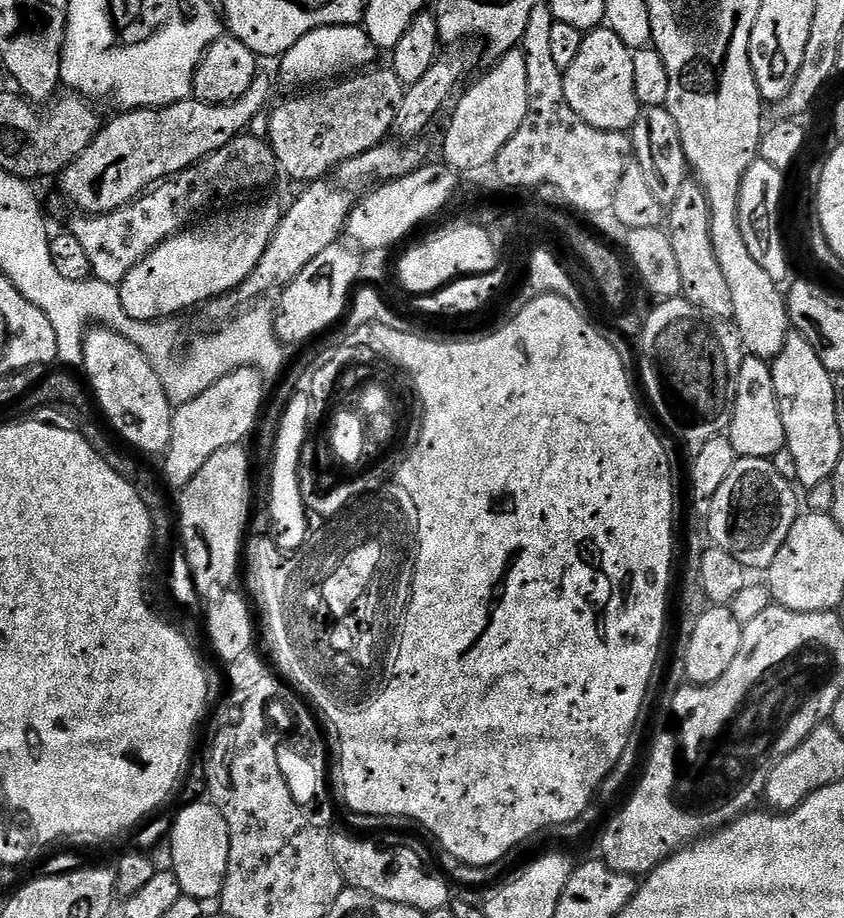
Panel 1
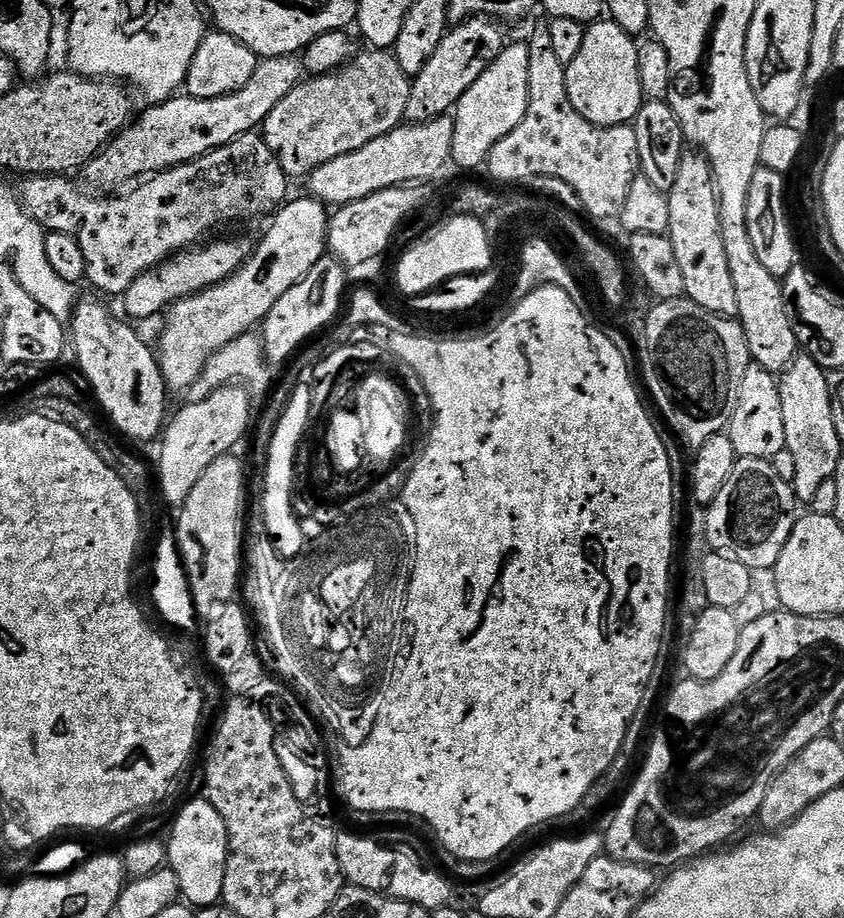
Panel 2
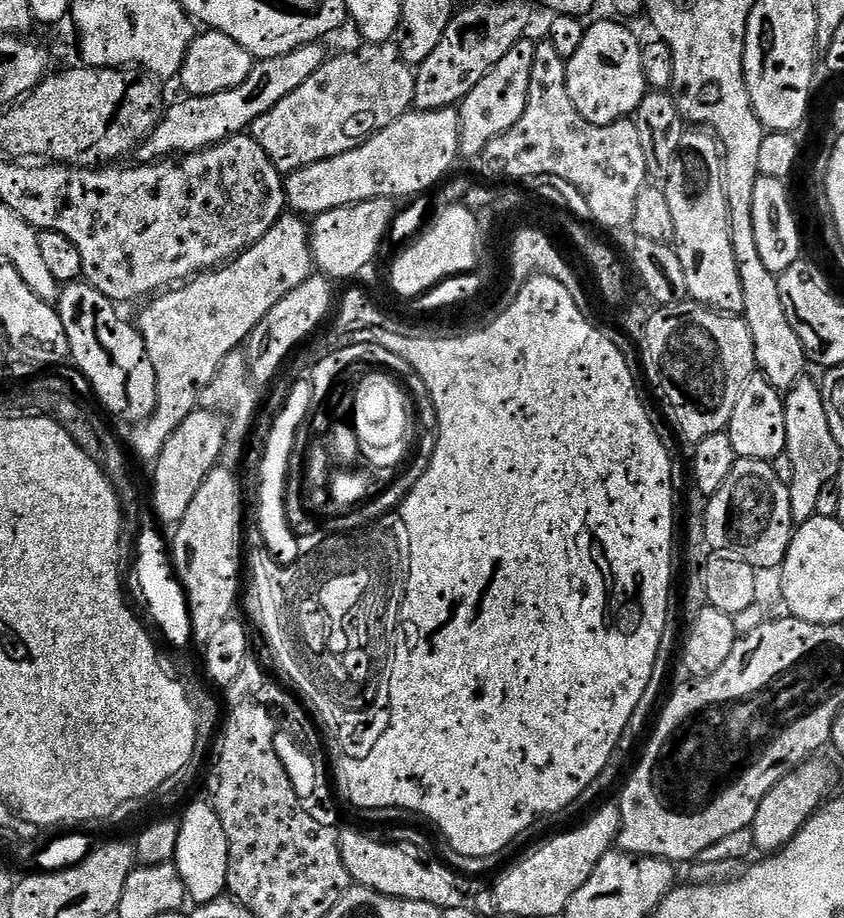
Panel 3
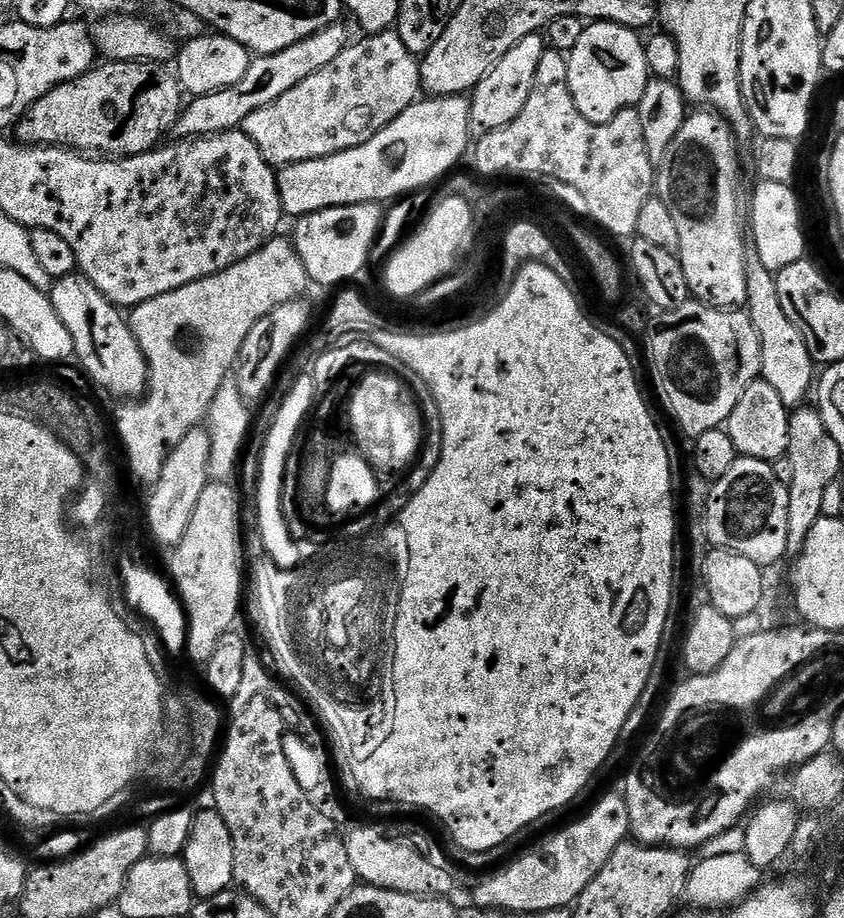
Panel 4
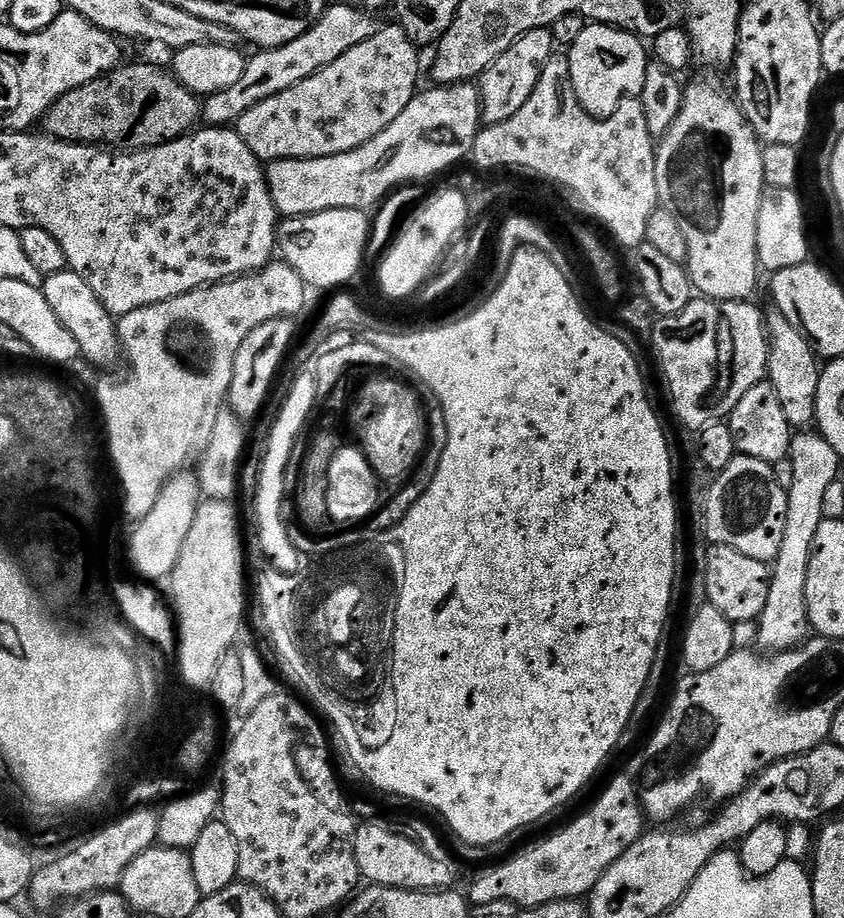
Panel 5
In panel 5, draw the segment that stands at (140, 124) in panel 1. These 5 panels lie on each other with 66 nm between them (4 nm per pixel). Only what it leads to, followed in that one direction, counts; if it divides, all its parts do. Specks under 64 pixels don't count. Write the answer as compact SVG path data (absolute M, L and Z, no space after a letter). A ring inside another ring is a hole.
M350 2L333 3L325 8L322 18L306 34L294 38L294 42L286 42L277 48L266 48L257 51L256 57L248 60L242 79L230 90L222 90L218 94L207 97L202 104L202 120L208 126L232 126L250 106L258 106L258 102L266 102L266 98L274 98L282 90L290 90L290 86L298 86L310 74L322 70L322 66L330 66L334 58L342 58L346 50L366 42L376 32L378 21L367 8L356 8Z

